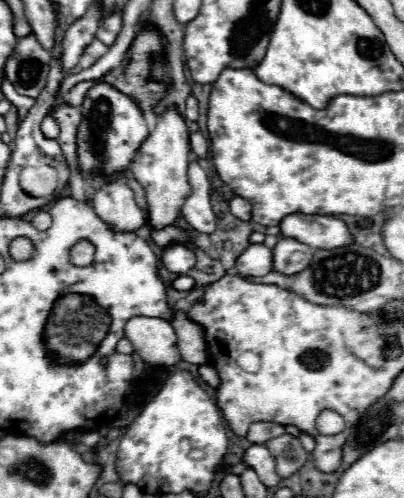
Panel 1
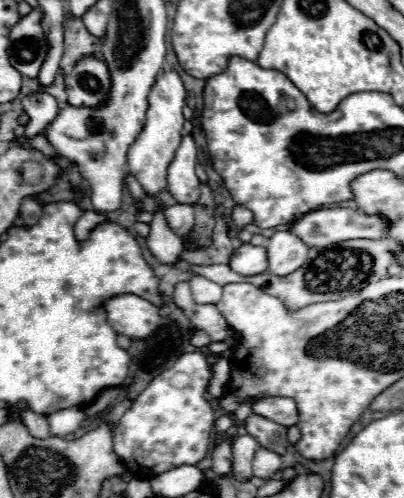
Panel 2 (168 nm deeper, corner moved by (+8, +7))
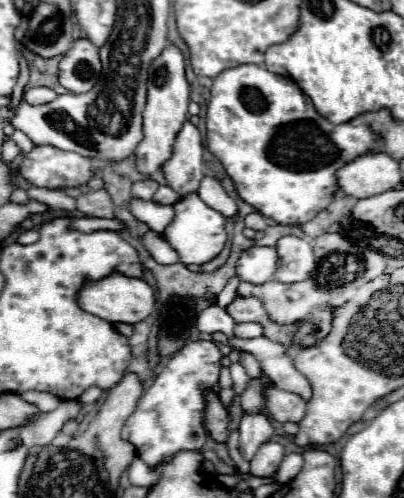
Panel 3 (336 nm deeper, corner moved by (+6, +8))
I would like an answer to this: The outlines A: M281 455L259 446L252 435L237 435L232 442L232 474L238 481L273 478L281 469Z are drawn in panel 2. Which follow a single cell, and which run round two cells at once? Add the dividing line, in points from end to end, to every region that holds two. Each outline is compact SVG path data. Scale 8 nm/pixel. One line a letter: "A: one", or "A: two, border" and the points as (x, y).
A: two, border (259, 446), (251, 460), (254, 478)

